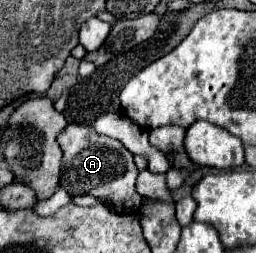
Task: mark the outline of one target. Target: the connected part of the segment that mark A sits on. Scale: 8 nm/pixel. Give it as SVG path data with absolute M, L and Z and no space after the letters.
M69 123L63 133L59 133L59 145L63 151L63 179L61 187L69 195L95 195L105 203L111 203L123 211L137 211L143 203L143 197L135 191L137 167L133 163L133 155L119 143L117 139L95 135L91 125Z

